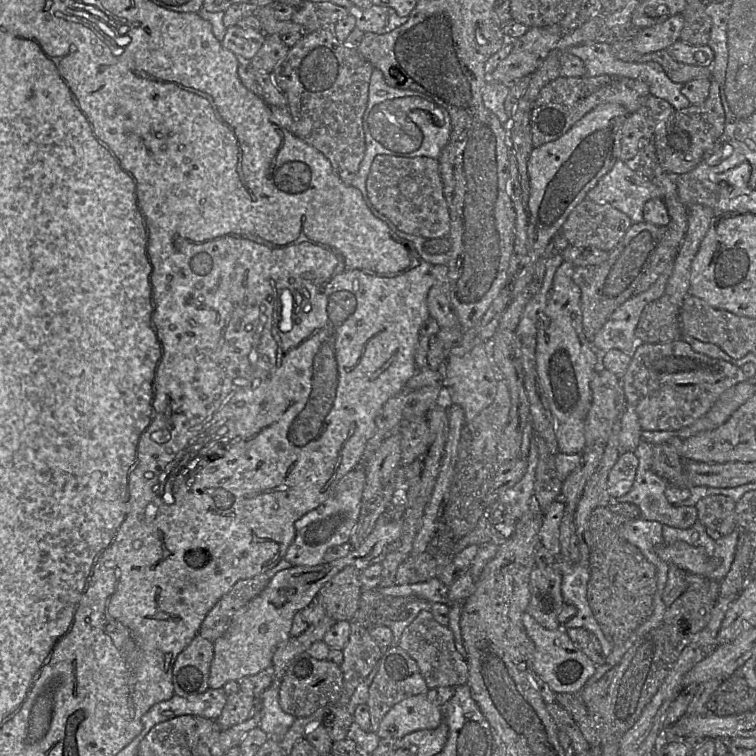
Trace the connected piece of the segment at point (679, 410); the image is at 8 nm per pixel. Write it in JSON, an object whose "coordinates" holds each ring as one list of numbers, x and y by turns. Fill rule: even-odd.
{"coordinates":[[681,338,666,343,639,342,628,370,622,376,626,403,634,407,643,431,679,431,702,417,722,393,746,380,741,367,698,353]]}

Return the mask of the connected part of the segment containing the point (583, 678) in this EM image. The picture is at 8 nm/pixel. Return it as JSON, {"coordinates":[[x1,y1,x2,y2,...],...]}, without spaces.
{"coordinates":[[528,612,523,615,527,635,534,643,533,670,555,693,579,693,587,680,596,672,597,665,574,643,566,629,549,630]]}

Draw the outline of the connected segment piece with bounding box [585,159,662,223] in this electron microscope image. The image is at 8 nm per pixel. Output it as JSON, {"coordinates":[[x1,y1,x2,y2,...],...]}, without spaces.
{"coordinates":[[618,159,585,199,608,203,628,215,633,223,639,223,644,221,644,205,653,198,662,198,662,190,640,174,633,163]]}

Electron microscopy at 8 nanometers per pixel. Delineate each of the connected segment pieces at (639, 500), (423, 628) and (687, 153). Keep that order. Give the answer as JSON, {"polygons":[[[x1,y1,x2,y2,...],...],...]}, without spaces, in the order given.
{"polygons":[[[642,440,635,449,635,454,639,458,636,477,631,490,622,497,613,499,614,502,630,502,636,504,641,511,641,516,645,520,657,521,663,525,672,526,679,529,692,527,698,521,698,511,696,506,678,506,670,503,666,498,666,489,670,482,660,477,652,469,653,444]],[[430,609,420,611,403,630,398,645,413,658,429,688,444,684,461,684,469,681,468,655,464,657,456,648,452,629,439,623]],[[712,79,709,96,705,102,676,110,655,132,654,145,660,166,672,175,693,170,724,133,725,121,720,86,716,80]]]}

